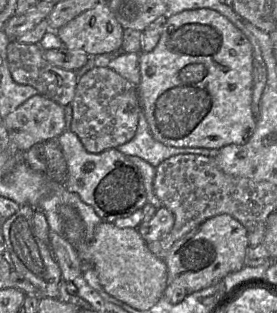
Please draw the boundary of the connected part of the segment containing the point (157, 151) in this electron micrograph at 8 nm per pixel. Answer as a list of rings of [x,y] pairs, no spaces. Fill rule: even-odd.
[[[141,107],[135,136],[129,142],[118,146],[116,149],[124,155],[137,156],[154,167],[175,155],[197,154],[214,157],[218,151],[206,148],[171,147],[161,143],[153,137]]]

